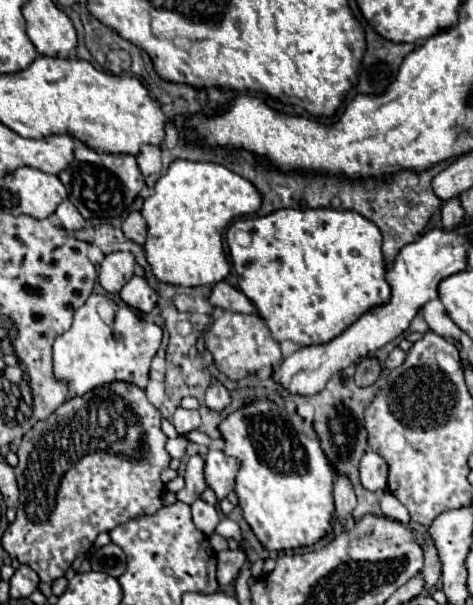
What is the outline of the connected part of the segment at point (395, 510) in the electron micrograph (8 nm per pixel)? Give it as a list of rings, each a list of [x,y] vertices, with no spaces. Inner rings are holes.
[[[385,493],[381,497],[381,509],[387,517],[401,521],[403,525],[409,523],[409,511],[405,509],[405,505],[401,505],[401,501],[397,501],[397,497],[393,497],[391,493]]]

